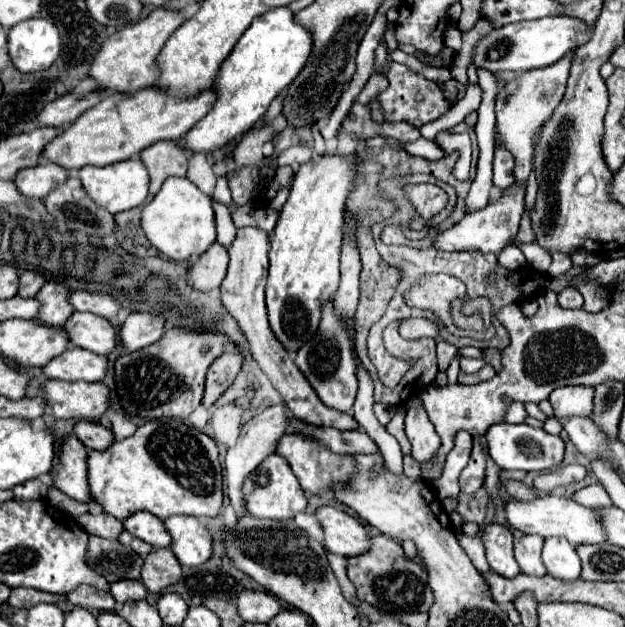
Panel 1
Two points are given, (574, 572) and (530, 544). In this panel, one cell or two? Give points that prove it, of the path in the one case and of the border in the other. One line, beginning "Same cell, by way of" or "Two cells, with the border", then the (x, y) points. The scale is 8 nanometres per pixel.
Two cells, with the border (544, 538), (543, 548), (541, 549), (541, 557), (544, 566), (547, 568), (547, 573)

